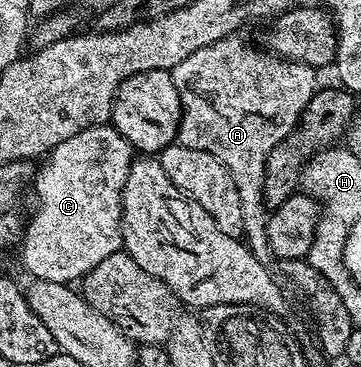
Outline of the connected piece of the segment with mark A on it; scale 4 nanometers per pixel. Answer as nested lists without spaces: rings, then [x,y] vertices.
[[[234,34],[211,46],[203,46],[203,50],[187,54],[183,62],[171,69],[175,90],[181,99],[181,123],[176,139],[191,150],[207,150],[207,154],[215,154],[215,158],[223,162],[223,166],[231,174],[231,182],[235,182],[235,190],[239,190],[244,243],[248,244],[259,262],[268,265],[271,260],[267,242],[270,209],[266,208],[263,198],[267,154],[271,154],[271,150],[275,150],[275,146],[279,146],[279,142],[283,142],[283,138],[287,138],[297,127],[301,115],[305,113],[307,102],[311,102],[317,92],[319,72],[316,68],[308,68],[306,64],[296,64],[294,60],[282,60],[268,50],[260,52],[241,38]]]

